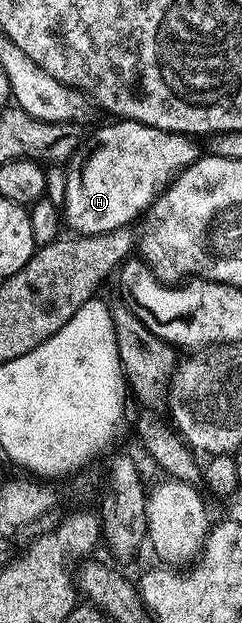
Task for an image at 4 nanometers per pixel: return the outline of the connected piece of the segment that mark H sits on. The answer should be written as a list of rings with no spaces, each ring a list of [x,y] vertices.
[[[132,119],[117,121],[112,127],[103,127],[92,137],[92,147],[83,147],[71,159],[67,180],[63,183],[63,203],[61,219],[68,223],[77,235],[105,235],[108,231],[126,228],[140,218],[154,200],[157,190],[168,180],[176,169],[182,169],[200,158],[201,151],[184,134],[162,131],[144,123],[134,123]]]

